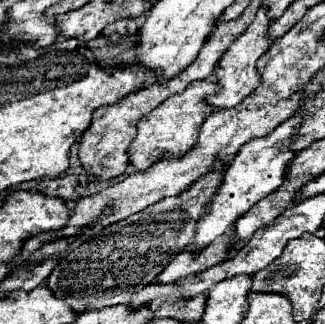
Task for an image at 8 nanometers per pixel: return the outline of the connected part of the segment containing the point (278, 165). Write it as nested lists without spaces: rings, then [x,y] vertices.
[[[294,114],[280,126],[276,126],[272,134],[260,140],[252,140],[238,150],[234,164],[230,164],[224,174],[224,190],[220,190],[220,198],[216,198],[216,204],[212,204],[212,214],[208,214],[208,218],[204,218],[204,222],[200,222],[200,226],[196,228],[196,242],[194,242],[196,248],[204,248],[218,236],[226,234],[228,228],[234,224],[234,220],[238,220],[256,202],[260,202],[262,198],[266,198],[268,194],[272,194],[282,186],[288,164],[296,156],[292,144],[302,122],[304,114]]]

